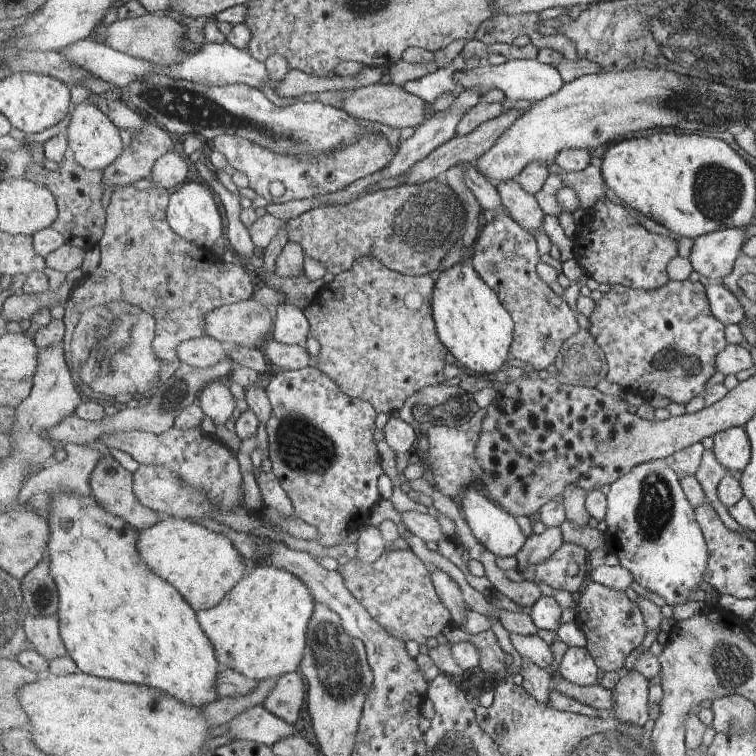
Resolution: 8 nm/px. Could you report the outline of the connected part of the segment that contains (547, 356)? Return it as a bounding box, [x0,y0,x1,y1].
[470,210,581,371]

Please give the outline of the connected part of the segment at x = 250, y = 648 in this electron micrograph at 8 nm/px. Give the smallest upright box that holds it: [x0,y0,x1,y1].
[198,561,316,682]

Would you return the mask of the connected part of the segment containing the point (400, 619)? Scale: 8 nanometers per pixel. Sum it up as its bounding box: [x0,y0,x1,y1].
[338,549,452,644]

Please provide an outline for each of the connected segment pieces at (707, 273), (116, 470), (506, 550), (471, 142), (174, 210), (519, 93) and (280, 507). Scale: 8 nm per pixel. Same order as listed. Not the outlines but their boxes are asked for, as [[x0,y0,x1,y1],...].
[[689,228,745,282],[91,455,157,530],[458,486,530,557],[404,108,525,184],[168,177,223,250],[453,59,566,104],[255,467,295,516]]

